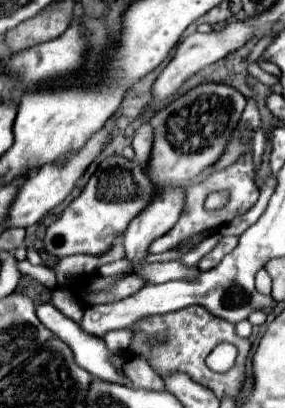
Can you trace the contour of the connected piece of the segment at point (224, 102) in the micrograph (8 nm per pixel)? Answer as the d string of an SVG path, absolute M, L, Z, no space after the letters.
M201 84L187 94L173 100L167 108L157 112L149 122L155 130L155 142L151 150L151 158L147 164L149 178L159 184L159 192L155 200L129 224L123 234L125 258L135 264L129 274L141 276L147 284L161 284L167 280L193 280L199 270L195 266L187 268L183 262L145 262L147 250L153 240L167 233L179 220L183 210L183 188L189 182L199 182L201 176L213 166L225 150L225 144L235 130L241 112L245 108L245 98L233 86L225 84Z

